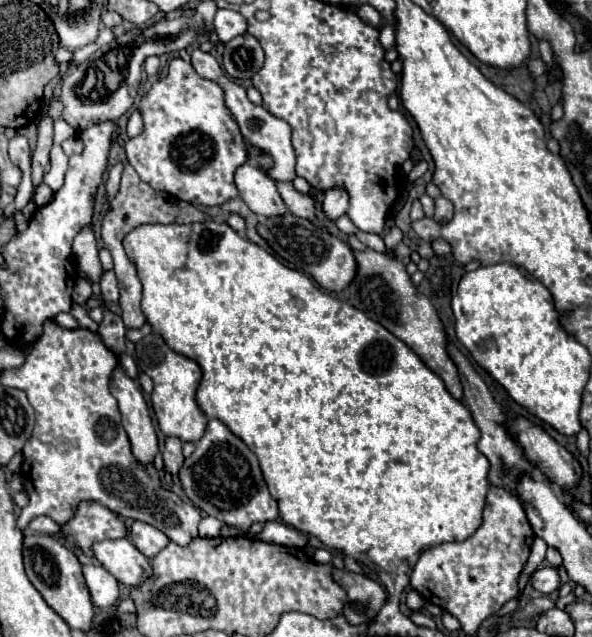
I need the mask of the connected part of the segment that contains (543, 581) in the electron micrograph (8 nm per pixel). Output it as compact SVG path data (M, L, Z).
M547 566L547 568L537 568L531 576L529 576L529 582L535 590L543 592L543 594L549 594L549 592L555 592L559 588L559 574L555 568Z

